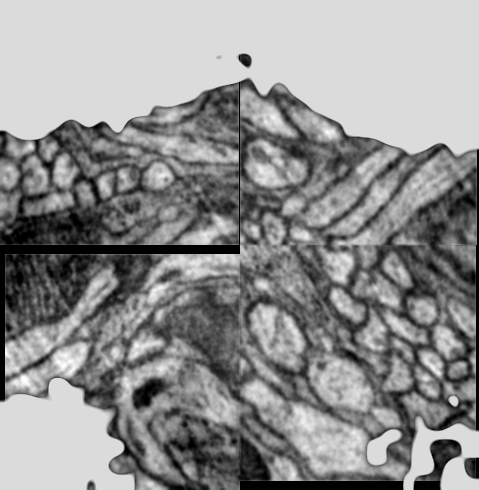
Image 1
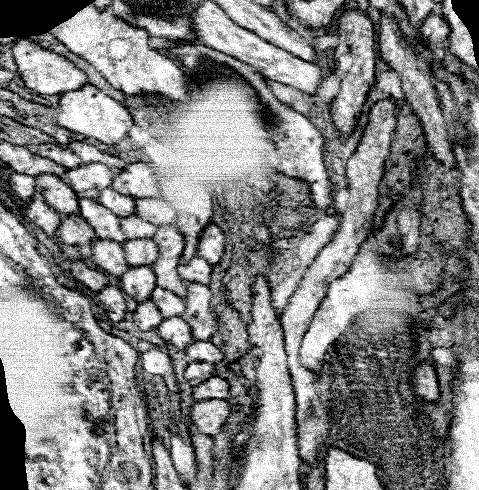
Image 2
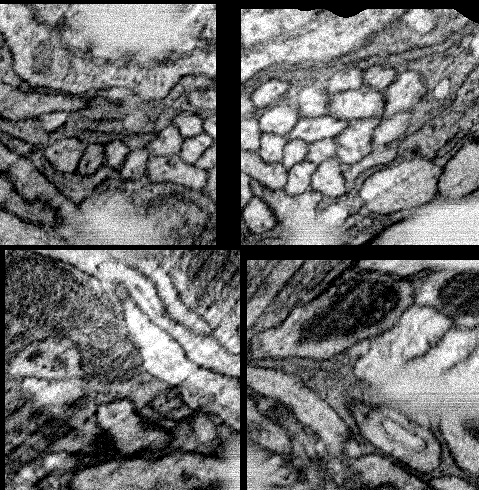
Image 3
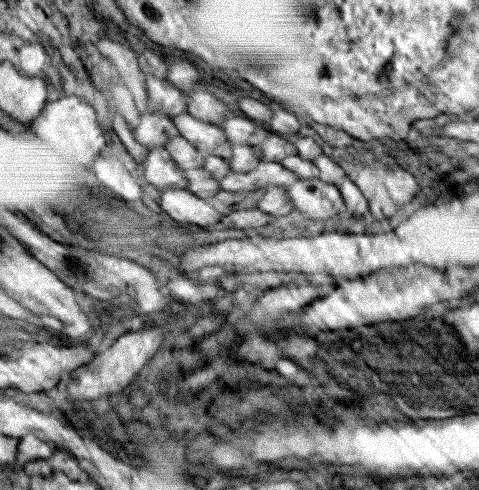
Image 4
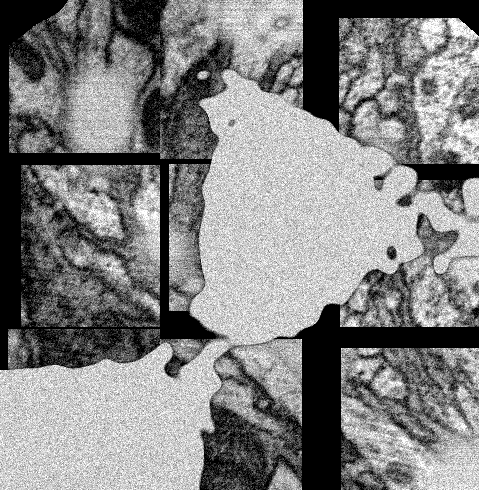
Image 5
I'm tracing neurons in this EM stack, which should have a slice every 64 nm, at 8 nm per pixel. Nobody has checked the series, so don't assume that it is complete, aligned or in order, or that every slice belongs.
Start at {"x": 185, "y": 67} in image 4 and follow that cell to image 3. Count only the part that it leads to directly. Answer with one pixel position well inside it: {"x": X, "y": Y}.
{"x": 352, "y": 79}

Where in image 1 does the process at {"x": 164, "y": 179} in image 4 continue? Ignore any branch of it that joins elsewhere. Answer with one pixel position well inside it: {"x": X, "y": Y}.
{"x": 397, "y": 380}

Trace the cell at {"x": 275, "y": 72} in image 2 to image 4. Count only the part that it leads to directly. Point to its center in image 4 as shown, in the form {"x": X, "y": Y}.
{"x": 23, "y": 278}

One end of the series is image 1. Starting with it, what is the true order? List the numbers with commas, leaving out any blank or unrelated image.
1, 3, 2, 5, 4

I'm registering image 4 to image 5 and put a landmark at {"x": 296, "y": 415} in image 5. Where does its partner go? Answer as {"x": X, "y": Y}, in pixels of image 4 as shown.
{"x": 421, "y": 263}

